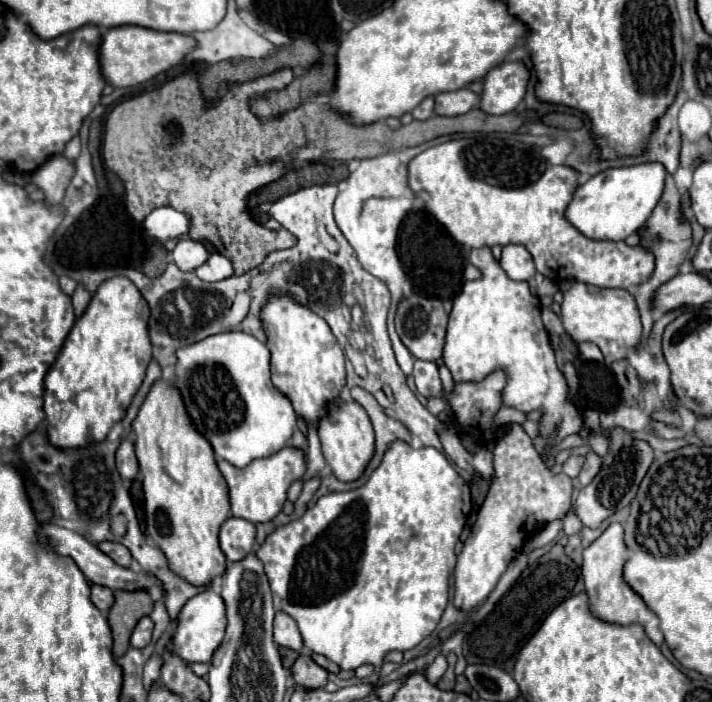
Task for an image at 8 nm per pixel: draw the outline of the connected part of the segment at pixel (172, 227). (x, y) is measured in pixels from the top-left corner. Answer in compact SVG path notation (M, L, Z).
M171 207L153 209L143 221L145 233L149 237L155 237L161 243L185 235L187 227L189 227L189 217Z

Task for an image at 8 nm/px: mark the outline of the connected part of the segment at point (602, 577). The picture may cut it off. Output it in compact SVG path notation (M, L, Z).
M611 523L601 537L597 537L589 547L583 549L583 565L581 565L581 575L585 583L585 593L589 597L589 609L591 613L607 623L613 625L633 625L639 623L647 637L659 647L663 643L663 633L659 619L653 611L647 609L643 599L631 591L631 587L623 581L623 563L629 557L629 549L623 543L623 527L619 523Z

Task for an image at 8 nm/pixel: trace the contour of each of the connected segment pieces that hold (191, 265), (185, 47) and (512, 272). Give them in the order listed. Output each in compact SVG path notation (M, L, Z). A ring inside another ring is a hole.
M183 237L177 241L175 249L171 251L173 255L173 261L175 265L181 269L181 271L193 271L195 267L203 265L209 257L207 249L203 247L203 243L199 241L193 241L189 237Z
M135 25L107 29L101 35L99 45L101 75L111 87L133 87L151 81L161 71L167 71L169 67L177 65L193 49L193 45L195 45L193 37L181 33L163 33Z
M505 245L499 265L513 281L529 281L537 273L533 259L523 245Z

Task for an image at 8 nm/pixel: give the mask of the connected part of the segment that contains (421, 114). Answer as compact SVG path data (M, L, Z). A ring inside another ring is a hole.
M433 97L423 99L415 109L413 109L413 119L429 119L433 115Z

